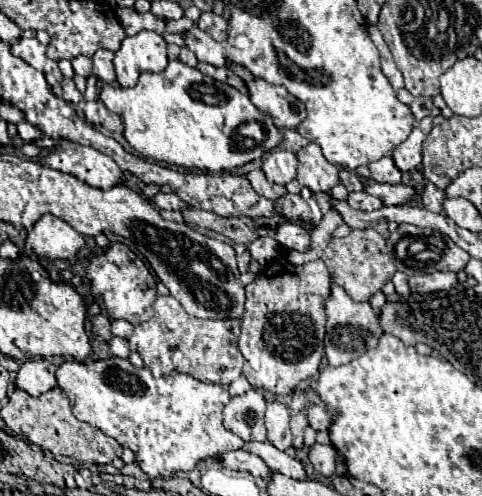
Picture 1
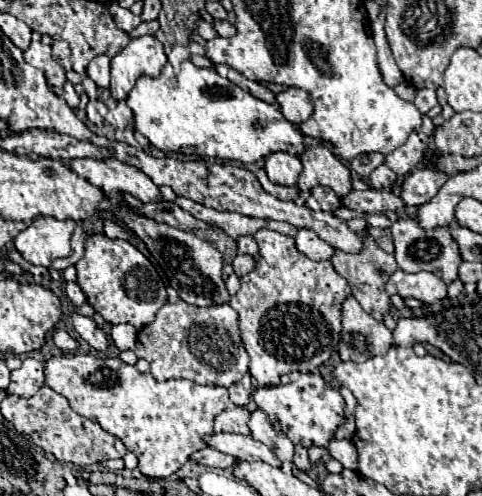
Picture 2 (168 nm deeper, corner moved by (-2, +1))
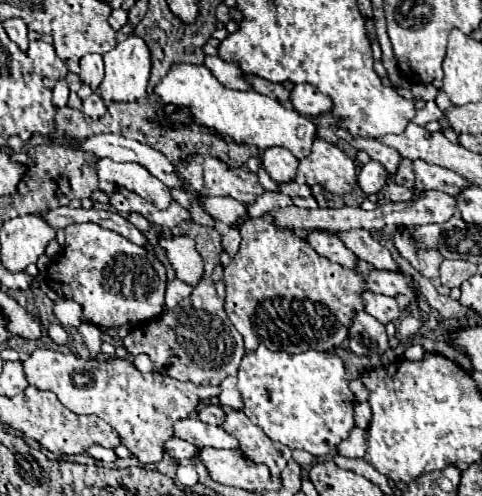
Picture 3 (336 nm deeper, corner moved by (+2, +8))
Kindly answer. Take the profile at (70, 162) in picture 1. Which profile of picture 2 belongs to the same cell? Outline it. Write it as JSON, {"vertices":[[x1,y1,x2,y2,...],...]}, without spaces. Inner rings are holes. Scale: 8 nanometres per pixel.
{"vertices":[[71,159,69,167,91,185,103,191,131,193,143,203,161,201,159,187,135,167,129,167,117,159]]}

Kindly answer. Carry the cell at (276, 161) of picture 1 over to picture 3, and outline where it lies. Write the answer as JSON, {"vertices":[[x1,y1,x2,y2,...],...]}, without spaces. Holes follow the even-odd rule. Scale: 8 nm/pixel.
{"vertices":[[267,148,261,156,261,162,263,162,263,168,277,184,291,182,299,166,299,160,285,148]]}

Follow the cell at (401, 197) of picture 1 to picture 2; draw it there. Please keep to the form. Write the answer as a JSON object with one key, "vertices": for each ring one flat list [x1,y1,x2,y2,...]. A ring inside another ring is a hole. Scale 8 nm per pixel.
{"vertices":[[415,169,409,173,401,185,401,199,409,207,419,207,423,203,429,203,437,191,447,181,445,173,437,173,433,169]]}

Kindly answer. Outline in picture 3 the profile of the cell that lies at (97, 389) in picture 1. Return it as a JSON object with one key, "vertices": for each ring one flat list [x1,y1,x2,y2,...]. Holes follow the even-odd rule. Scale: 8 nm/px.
{"vertices":[[37,348,23,360,29,386,51,390,75,414,97,414,119,434,121,444,129,448,141,462,159,462,163,446,173,436,173,424,179,418,195,414,201,400,217,398,219,386,195,386,191,382,173,380,159,372,139,372,121,358,83,360,75,354,61,354,49,348]]}

